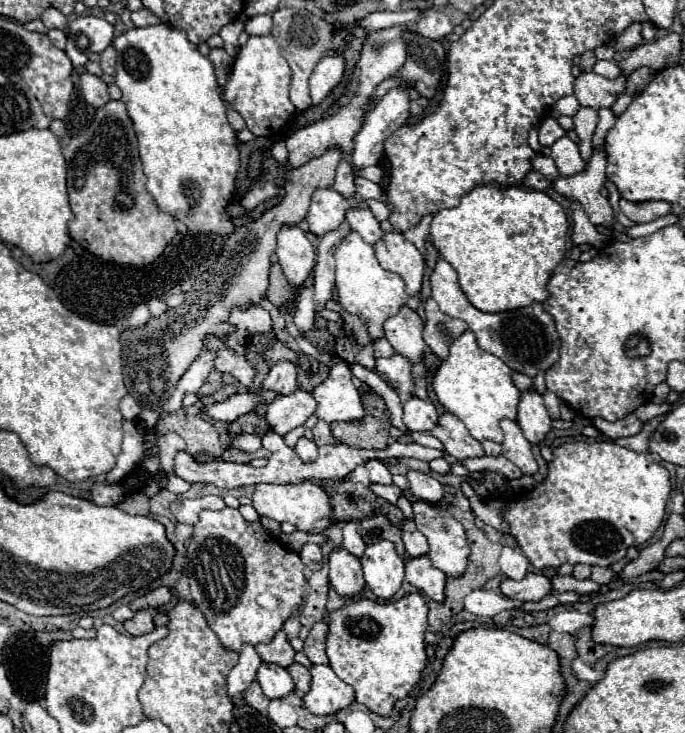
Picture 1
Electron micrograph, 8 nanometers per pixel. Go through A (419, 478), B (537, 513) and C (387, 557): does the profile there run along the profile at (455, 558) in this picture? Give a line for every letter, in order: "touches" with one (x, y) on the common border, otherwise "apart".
A: touches (427, 501)
B: apart
C: apart

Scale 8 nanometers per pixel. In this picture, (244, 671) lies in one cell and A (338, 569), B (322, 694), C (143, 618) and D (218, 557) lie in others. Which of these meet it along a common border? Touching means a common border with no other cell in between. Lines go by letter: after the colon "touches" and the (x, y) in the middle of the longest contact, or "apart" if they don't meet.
A: apart
B: apart
C: apart
D: touches (246, 643)

